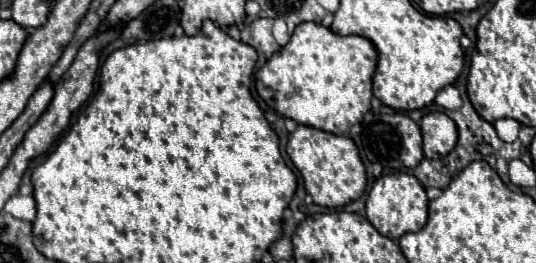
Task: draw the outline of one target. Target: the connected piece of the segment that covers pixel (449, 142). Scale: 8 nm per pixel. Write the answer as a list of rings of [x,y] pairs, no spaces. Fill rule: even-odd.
[[[431,112],[421,120],[423,152],[431,160],[445,158],[457,144],[457,126],[445,112]]]

